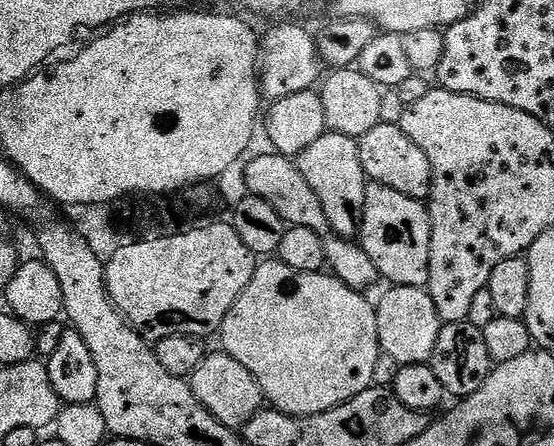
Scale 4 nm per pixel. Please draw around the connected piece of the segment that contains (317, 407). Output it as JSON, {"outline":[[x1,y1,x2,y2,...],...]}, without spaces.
{"outline":[[278,258,264,259,262,262,256,263,252,281,245,286,245,290,241,291,240,297,233,302,228,316,224,318,221,327,221,335,223,334,222,351,227,352,233,358,237,358,237,362,241,362,241,366,245,366,245,370,249,370,249,374,253,374,253,378,257,378,266,403,276,411,285,412,290,416,312,416,313,414,321,414,325,410,333,410,345,402,349,402,349,398,361,394,373,385,373,370,377,366,377,358,381,349,377,334,376,305,372,301,370,304,363,296,366,295,360,289,350,288,345,282,337,279,334,274,328,274,326,271,294,272,289,266,285,266,283,260]]}

